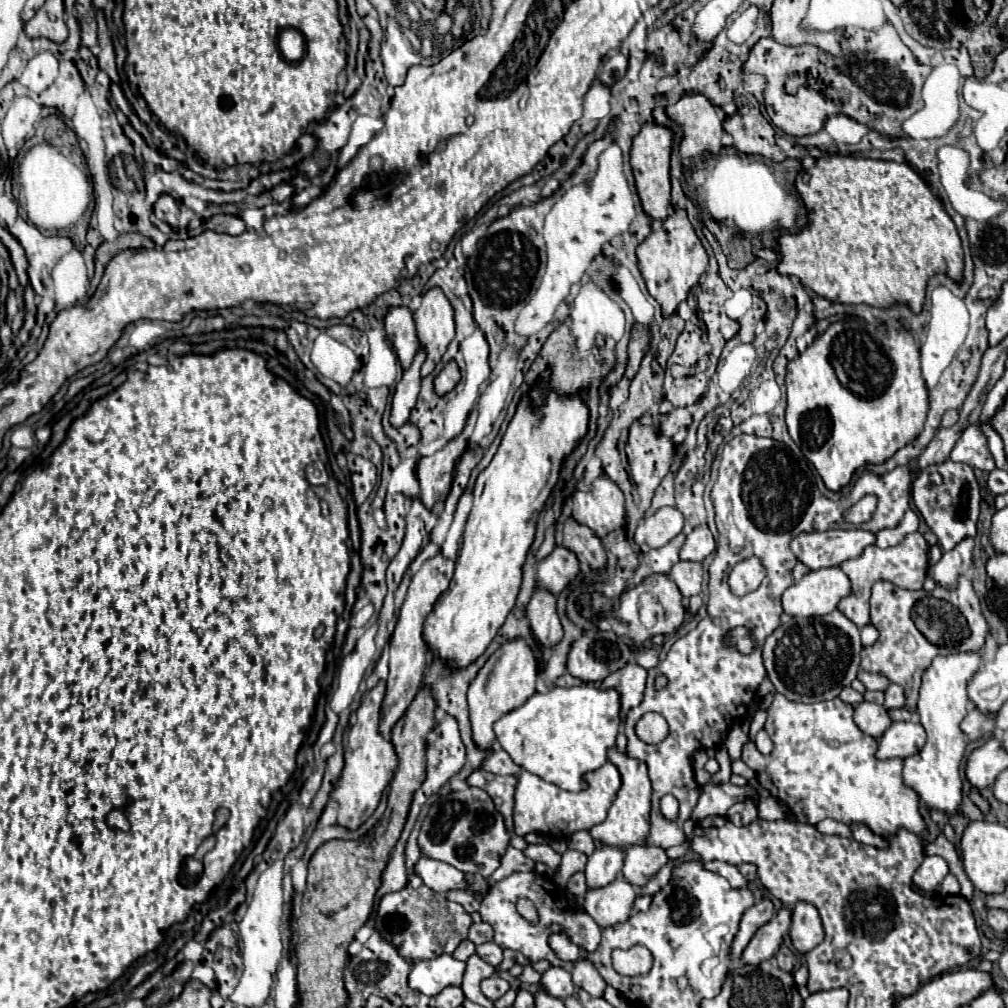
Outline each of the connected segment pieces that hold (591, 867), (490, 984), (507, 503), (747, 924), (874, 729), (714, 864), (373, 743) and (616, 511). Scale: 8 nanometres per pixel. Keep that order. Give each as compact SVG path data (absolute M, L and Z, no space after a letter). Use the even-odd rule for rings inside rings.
M604 845L602 849L596 849L588 857L588 865L584 869L588 889L606 887L608 883L612 883L620 875L622 863L624 863L622 849L612 849L608 845Z
M492 975L490 979L484 979L482 981L482 993L490 1001L500 999L508 989L510 989L510 983L506 979L500 979L498 975Z
M580 389L576 395L560 395L548 391L542 405L534 405L528 395L522 397L506 433L502 435L494 459L476 479L474 507L464 527L464 543L460 557L456 559L454 577L450 581L450 587L434 603L434 609L424 623L424 639L434 649L434 657L448 659L452 667L466 667L476 657L480 657L490 645L490 641L496 637L498 629L506 621L506 615L514 607L522 583L522 565L534 541L538 513L542 511L546 499L558 483L564 459L578 447L586 431L588 405L584 399L584 389Z
M762 899L758 905L752 905L742 921L740 921L740 929L734 937L734 945L730 947L730 959L740 959L742 951L746 949L746 945L750 943L750 939L754 937L756 929L760 929L764 923L768 923L774 915L774 907L772 907L772 901L770 899Z
M866 701L854 705L854 721L866 735L870 735L874 739L882 737L882 733L892 723L892 719L888 717L888 713L886 713L886 709L882 705L866 703Z
M706 861L704 863L704 869L710 869L712 873L718 873L722 877L728 879L728 883L734 887L734 889L746 889L746 879L740 875L740 871L730 865L730 863L724 863L724 861Z
M378 681L374 689L366 691L362 695L362 703L356 711L356 723L350 729L348 745L344 749L344 771L340 775L338 785L334 787L330 799L340 803L338 809L338 823L346 825L348 829L358 829L378 807L382 791L394 777L394 769L398 767L398 755L394 749L394 743L388 737L382 737L378 733L380 723L380 707L386 693L386 683Z
M606 475L594 479L594 489L590 493L578 489L572 501L574 521L590 527L598 539L624 527L624 495Z

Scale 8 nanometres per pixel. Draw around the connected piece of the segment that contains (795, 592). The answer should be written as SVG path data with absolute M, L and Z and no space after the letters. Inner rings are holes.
M828 567L810 571L808 575L804 575L802 581L790 585L782 595L782 605L784 613L790 617L822 617L832 613L838 601L848 595L850 595L850 579L846 577L846 573L840 567Z

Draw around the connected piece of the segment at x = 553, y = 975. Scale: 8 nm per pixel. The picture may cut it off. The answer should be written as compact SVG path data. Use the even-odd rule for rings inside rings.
M550 967L548 971L544 971L540 985L558 999L566 999L574 995L574 983L570 979L570 973L564 971L562 967Z

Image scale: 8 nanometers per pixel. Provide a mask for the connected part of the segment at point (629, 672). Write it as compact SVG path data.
M628 661L616 673L610 673L602 681L602 689L616 689L622 697L622 715L626 715L632 707L640 705L646 687L646 669L642 669L636 661Z

